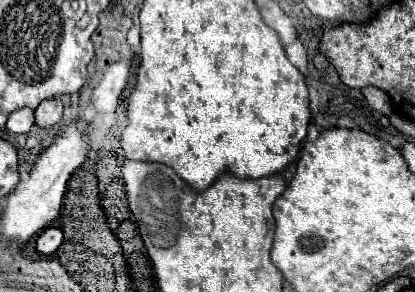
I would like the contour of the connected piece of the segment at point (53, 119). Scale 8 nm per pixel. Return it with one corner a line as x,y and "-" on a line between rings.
55,97
41,101
39,107
35,109
35,123
45,129
57,125
61,121
61,117
63,117
63,105

